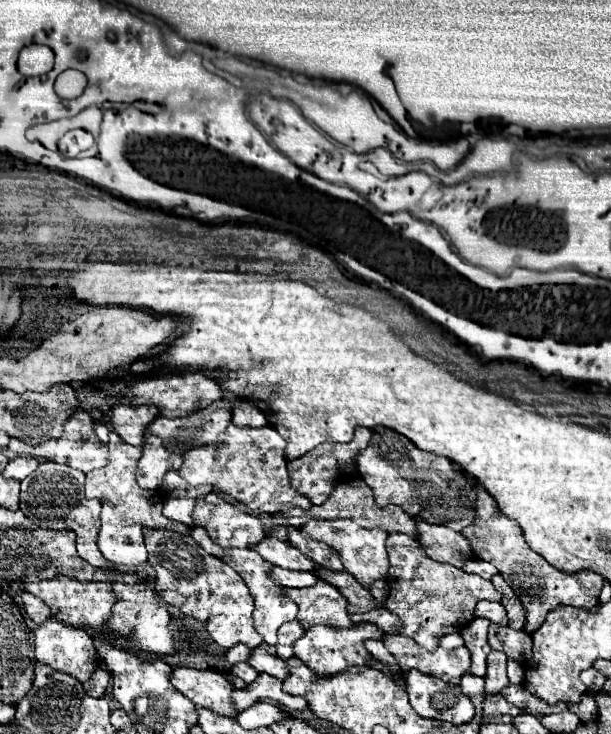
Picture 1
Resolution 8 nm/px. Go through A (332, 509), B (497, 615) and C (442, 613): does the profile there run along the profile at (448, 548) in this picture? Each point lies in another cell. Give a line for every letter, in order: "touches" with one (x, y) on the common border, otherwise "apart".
A: touches (417, 528)
B: apart
C: touches (435, 559)

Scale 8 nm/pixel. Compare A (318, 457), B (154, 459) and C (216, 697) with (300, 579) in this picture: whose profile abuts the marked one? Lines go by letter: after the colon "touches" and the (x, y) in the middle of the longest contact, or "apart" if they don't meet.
A: apart
B: apart
C: apart

